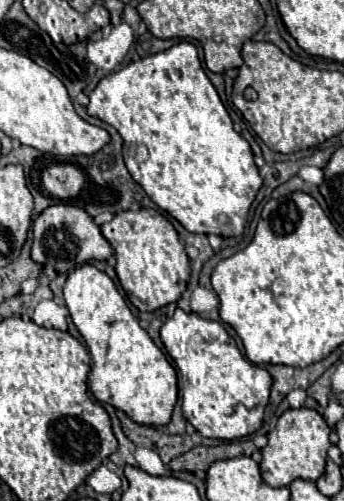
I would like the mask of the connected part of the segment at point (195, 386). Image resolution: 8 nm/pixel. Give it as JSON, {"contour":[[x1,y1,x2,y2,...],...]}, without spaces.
{"contour":[[178,308,174,316,160,328,160,338,178,372,186,380,186,388,182,392,184,418,202,436,236,440,254,434,262,426,272,376,268,370,246,360,236,342,230,344,230,336,222,324,204,320,194,312,188,314]]}

